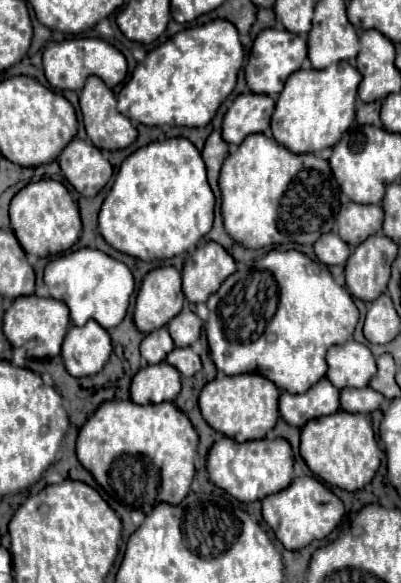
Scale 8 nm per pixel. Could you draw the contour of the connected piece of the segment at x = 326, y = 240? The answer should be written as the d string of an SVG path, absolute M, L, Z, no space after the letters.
M326 233L314 243L314 253L324 265L342 265L350 257L350 247L336 233Z

